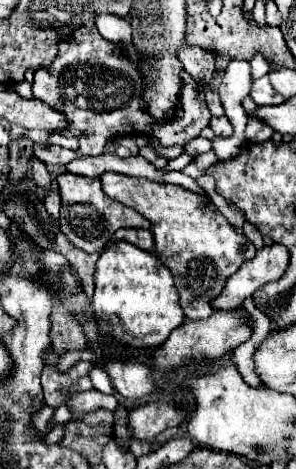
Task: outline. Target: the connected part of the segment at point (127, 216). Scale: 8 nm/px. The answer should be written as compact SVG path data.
M59 174L57 176L57 186L61 194L61 214L59 214L59 226L61 232L73 242L73 246L95 254L105 248L105 244L111 240L113 232L119 228L149 228L149 220L137 214L133 208L123 206L117 200L111 200L107 194L101 190L99 178L87 178L79 174Z

